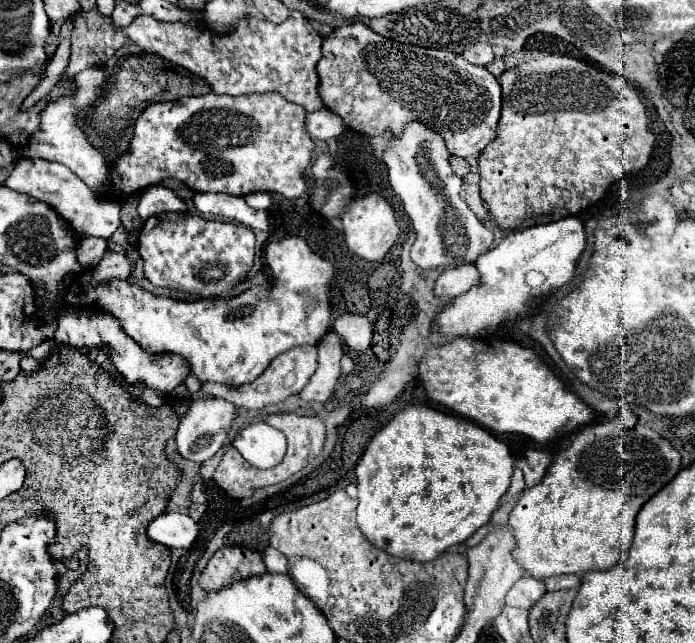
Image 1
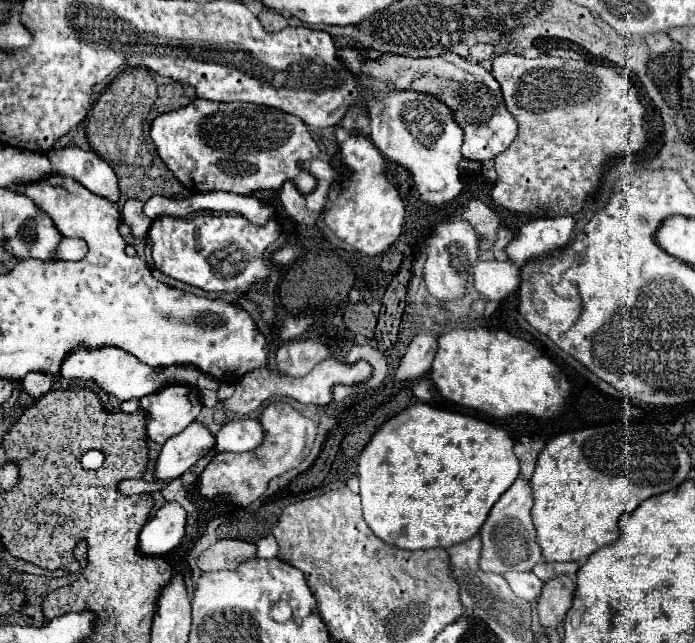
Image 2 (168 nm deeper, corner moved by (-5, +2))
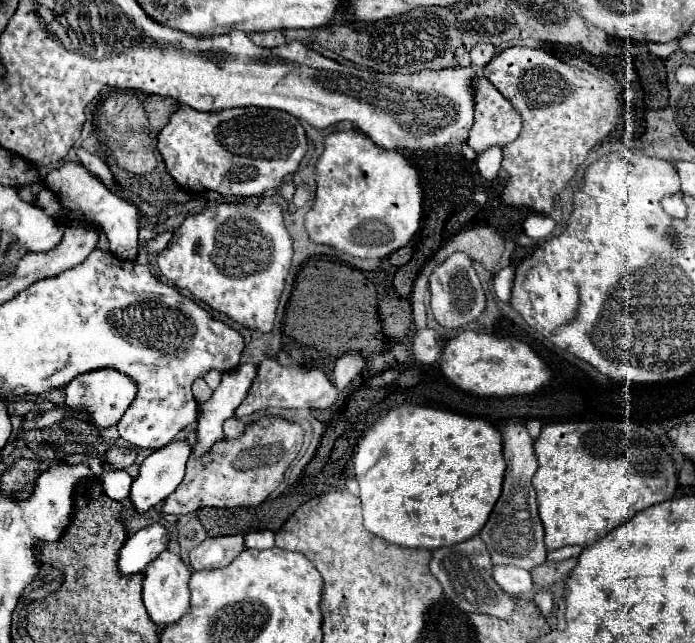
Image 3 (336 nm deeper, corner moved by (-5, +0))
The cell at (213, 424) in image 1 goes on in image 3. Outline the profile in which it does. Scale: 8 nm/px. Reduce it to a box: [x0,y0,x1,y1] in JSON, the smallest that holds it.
[129,441,191,513]

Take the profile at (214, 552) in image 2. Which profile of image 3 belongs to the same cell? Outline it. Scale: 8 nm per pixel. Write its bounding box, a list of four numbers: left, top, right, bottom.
[189,535,243,571]

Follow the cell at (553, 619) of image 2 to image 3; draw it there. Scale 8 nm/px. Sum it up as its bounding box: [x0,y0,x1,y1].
[531,557,577,589]

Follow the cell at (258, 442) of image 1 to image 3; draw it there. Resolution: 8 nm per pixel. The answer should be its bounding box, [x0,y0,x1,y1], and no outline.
[223,417,245,439]

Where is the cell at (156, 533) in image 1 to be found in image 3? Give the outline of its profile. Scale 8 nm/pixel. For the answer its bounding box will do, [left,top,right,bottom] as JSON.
[117,523,169,575]

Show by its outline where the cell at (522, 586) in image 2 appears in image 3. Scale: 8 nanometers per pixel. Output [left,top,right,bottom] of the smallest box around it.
[493,565,533,597]

